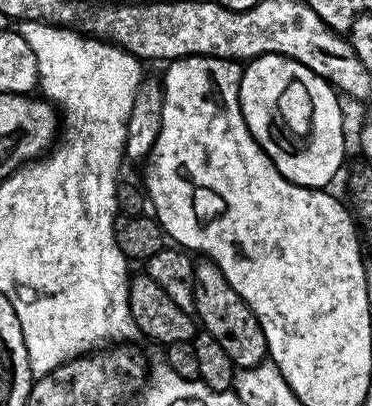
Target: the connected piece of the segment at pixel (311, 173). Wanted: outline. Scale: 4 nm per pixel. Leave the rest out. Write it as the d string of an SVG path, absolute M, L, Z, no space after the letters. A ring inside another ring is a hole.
M258 56L243 67L238 91L244 122L252 138L268 154L268 158L294 184L305 188L325 189L334 175L347 163L346 132L342 129L342 104L339 93L320 74L312 74L308 66L287 56Z

